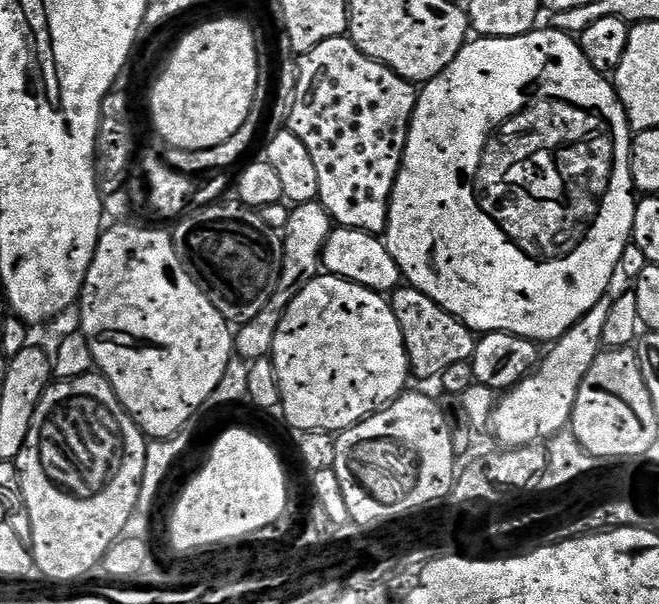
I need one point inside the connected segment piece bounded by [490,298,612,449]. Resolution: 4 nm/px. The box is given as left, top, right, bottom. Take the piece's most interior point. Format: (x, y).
(540, 406)

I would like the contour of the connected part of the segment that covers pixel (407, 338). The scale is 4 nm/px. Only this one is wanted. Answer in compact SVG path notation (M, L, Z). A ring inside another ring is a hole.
M401 286L391 293L390 303L402 326L402 338L408 351L408 362L413 377L421 376L424 380L443 377L450 366L457 362L471 361L476 349L477 333L467 328L462 321L454 318L434 298L422 294L422 290L411 286Z

